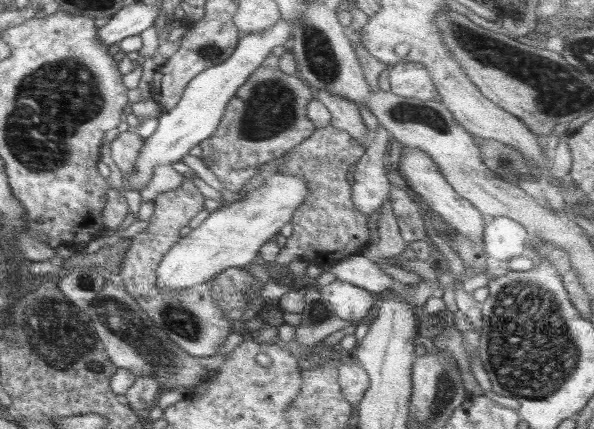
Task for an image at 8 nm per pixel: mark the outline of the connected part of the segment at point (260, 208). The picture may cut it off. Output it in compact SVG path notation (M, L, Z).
M274 173L264 185L246 197L212 212L196 229L182 237L162 257L157 268L157 284L161 288L182 290L202 284L232 267L242 267L258 260L260 247L277 234L306 198L307 182L297 176Z

